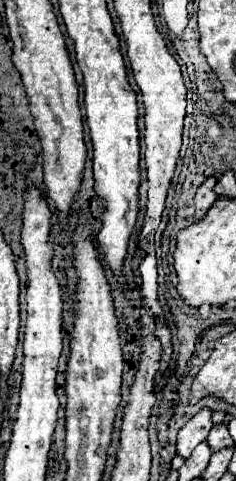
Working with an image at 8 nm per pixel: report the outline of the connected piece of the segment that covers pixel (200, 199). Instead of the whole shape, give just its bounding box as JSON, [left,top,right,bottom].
[195,177,217,221]

